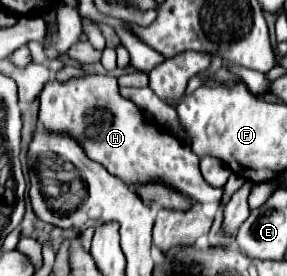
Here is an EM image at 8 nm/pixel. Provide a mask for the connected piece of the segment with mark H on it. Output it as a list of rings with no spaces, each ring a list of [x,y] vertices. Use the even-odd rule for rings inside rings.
[[[87,74],[69,78],[67,82],[51,80],[45,84],[39,96],[39,122],[47,130],[69,132],[83,146],[89,158],[103,164],[111,174],[119,176],[127,186],[143,184],[149,180],[163,180],[175,190],[191,196],[195,202],[215,202],[221,204],[223,190],[209,186],[199,170],[199,160],[193,150],[189,150],[181,140],[169,136],[165,128],[157,130],[147,124],[139,112],[139,108],[119,98],[117,80],[113,76]]]

